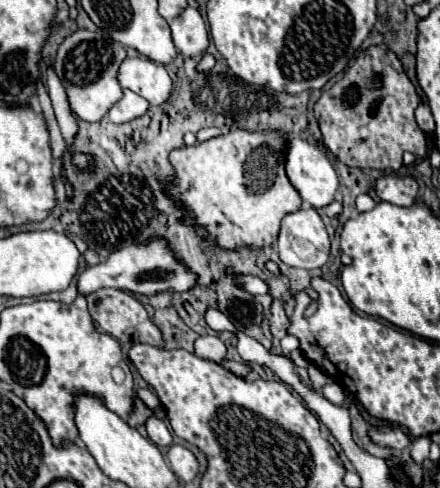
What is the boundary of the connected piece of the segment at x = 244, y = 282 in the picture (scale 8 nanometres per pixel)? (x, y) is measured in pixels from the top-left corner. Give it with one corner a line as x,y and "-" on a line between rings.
238,274
238,286
242,286
246,292
250,292
250,294
254,294
254,296
270,294
270,286
268,286
264,280
258,280
258,278
252,278
252,276
242,276
242,274

